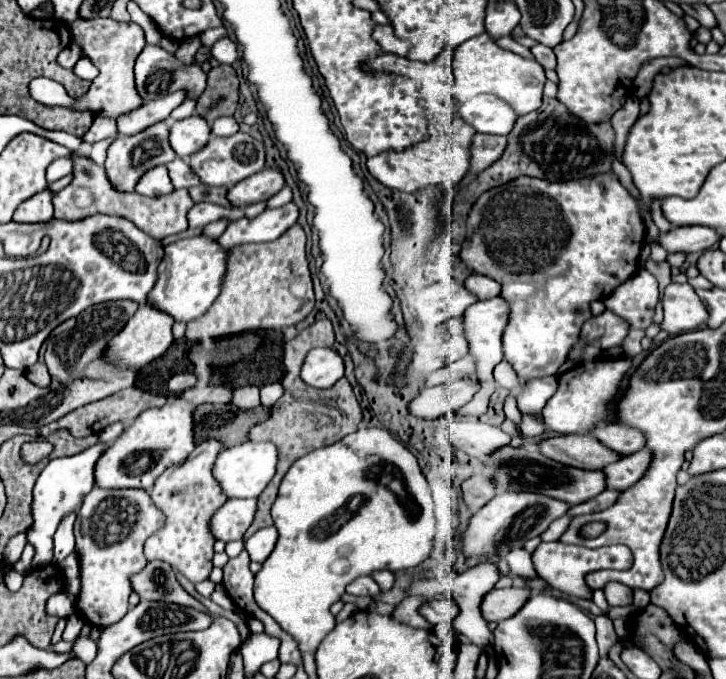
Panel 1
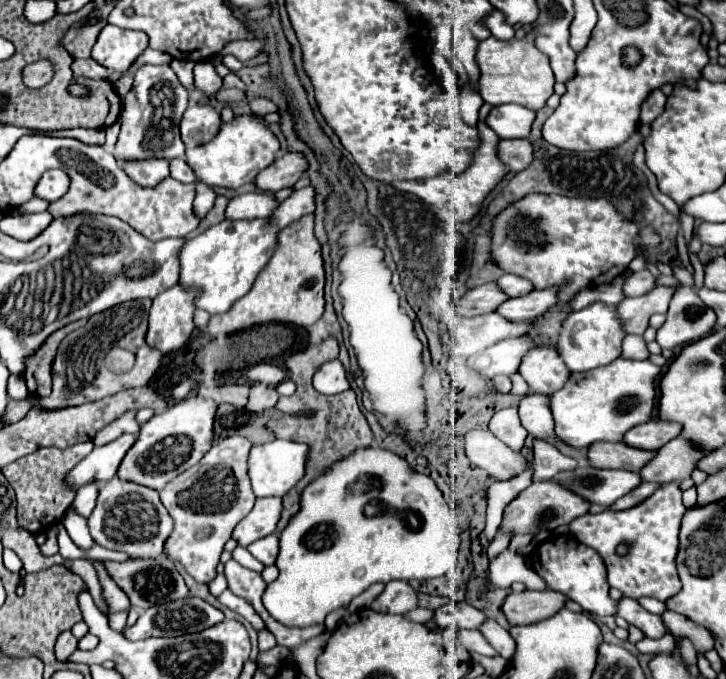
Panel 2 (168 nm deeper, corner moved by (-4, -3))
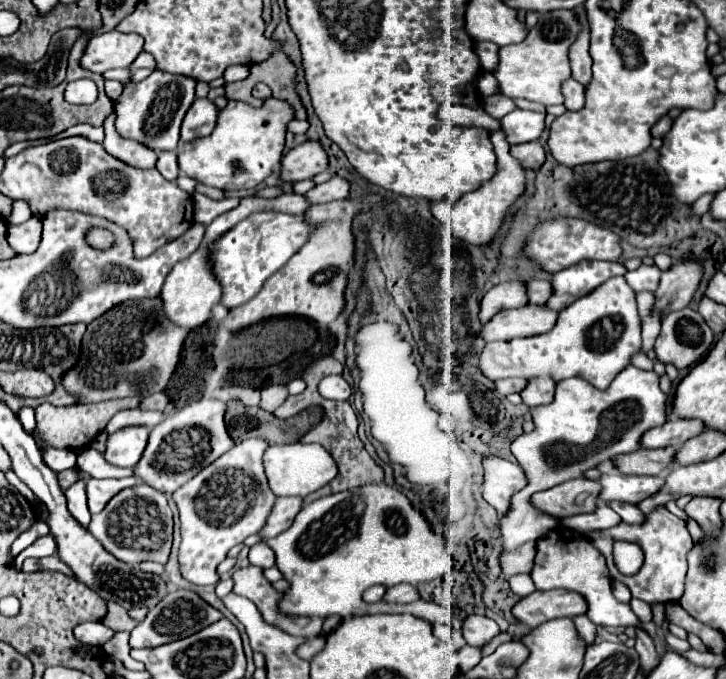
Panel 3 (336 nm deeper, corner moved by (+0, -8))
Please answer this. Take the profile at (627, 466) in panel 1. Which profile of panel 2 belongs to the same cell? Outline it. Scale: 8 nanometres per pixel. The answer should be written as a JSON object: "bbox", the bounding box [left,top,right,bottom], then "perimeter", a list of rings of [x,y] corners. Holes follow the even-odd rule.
{"bbox":[638,439,704,483],"perimeter":[[[672,439],[664,447],[656,451],[656,457],[646,463],[638,471],[642,481],[652,481],[652,483],[668,483],[672,479],[688,479],[692,473],[692,467],[704,457],[704,453],[698,451],[690,441],[686,439]]]}

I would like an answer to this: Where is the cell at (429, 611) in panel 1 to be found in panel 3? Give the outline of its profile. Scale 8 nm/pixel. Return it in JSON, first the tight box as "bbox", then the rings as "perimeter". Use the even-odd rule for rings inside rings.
{"bbox":[464,616,498,648],"perimeter":[[[468,616],[464,620],[464,638],[474,648],[484,648],[498,634],[498,624],[488,616]]]}

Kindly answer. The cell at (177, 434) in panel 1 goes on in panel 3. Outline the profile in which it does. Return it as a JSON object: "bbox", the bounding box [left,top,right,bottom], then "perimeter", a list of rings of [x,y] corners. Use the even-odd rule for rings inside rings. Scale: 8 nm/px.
{"bbox":[136,398,234,494],"perimeter":[[[202,398],[198,402],[186,404],[182,410],[168,416],[162,424],[152,428],[144,456],[136,466],[136,478],[166,494],[176,492],[202,468],[218,460],[218,456],[222,456],[234,446],[234,440],[230,440],[230,436],[226,434],[224,414],[226,414],[226,402],[214,398]]]}

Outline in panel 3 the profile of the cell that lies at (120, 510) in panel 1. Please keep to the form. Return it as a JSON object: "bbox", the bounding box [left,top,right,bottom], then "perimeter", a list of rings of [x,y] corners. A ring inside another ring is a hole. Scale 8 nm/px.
{"bbox":[88,484,174,564],"perimeter":[[[138,484],[134,488],[118,492],[100,514],[94,514],[88,530],[102,542],[102,546],[110,554],[114,554],[122,562],[136,564],[152,560],[158,564],[166,564],[172,548],[174,518],[164,492],[158,492],[148,484]]]}

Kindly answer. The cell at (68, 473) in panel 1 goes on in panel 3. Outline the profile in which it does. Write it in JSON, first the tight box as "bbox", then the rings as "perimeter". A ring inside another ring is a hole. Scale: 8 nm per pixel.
{"bbox":[104,426,150,466],"perimeter":[[[126,426],[108,438],[104,458],[114,466],[136,466],[146,448],[150,428],[148,426]]]}

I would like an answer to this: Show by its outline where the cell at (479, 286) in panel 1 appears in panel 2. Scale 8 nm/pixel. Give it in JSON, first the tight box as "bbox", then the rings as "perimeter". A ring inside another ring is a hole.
{"bbox":[496,275,534,297],"perimeter":[[[502,275],[500,279],[496,279],[496,283],[510,297],[520,297],[520,295],[526,295],[534,289],[528,279],[522,279],[522,277],[516,277],[516,275]]]}

